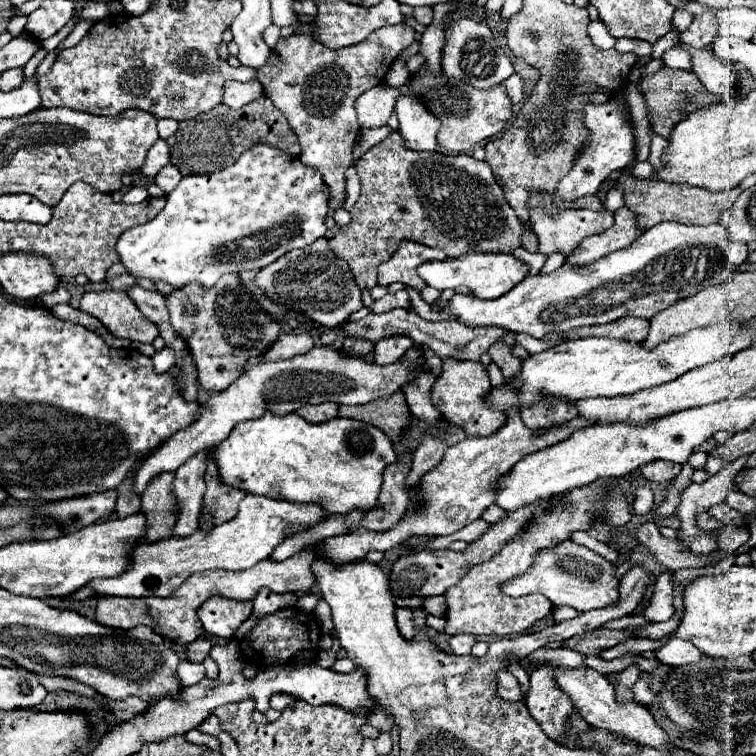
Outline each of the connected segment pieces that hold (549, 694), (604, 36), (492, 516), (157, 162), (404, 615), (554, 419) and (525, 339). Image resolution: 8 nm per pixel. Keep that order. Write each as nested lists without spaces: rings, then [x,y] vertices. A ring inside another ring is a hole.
[[[538,665],[530,675],[530,691],[526,695],[530,715],[540,723],[548,737],[560,741],[564,723],[572,711],[572,701],[558,687],[552,665]]]
[[[600,19],[590,21],[590,25],[588,25],[588,35],[590,35],[592,43],[594,43],[596,47],[600,47],[600,49],[610,49],[610,47],[614,47],[614,43],[616,43],[616,39],[608,33],[608,29],[604,27],[604,23],[602,23]]]
[[[490,505],[490,507],[486,509],[486,513],[482,513],[482,519],[488,521],[490,525],[494,525],[494,523],[498,523],[498,521],[504,519],[504,511],[502,511],[500,507],[496,507],[496,505]]]
[[[158,139],[152,145],[152,149],[150,149],[148,157],[146,157],[146,163],[142,167],[142,173],[148,175],[148,177],[154,177],[168,163],[170,163],[170,147],[168,147],[168,143],[164,139]]]
[[[398,607],[396,609],[396,621],[398,621],[398,629],[404,637],[412,639],[414,637],[414,615],[412,609],[408,607]]]
[[[540,401],[532,407],[522,409],[520,417],[528,429],[540,431],[566,425],[576,417],[576,409],[572,407],[572,403],[564,401]]]
[[[515,333],[516,343],[524,347],[530,354],[540,353],[553,347],[552,343],[538,340],[525,333]]]

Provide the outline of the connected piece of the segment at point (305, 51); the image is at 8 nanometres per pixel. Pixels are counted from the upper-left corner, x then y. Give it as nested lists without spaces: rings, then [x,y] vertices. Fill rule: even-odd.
[[[406,23],[394,27],[376,29],[366,41],[344,47],[344,49],[326,49],[310,35],[310,25],[304,25],[298,35],[290,35],[280,39],[278,45],[272,49],[268,63],[258,71],[258,81],[264,87],[264,95],[272,99],[272,103],[286,115],[292,131],[298,135],[302,153],[300,161],[318,173],[322,173],[324,183],[330,185],[330,203],[336,207],[344,201],[344,171],[352,165],[352,145],[360,133],[360,125],[354,113],[354,101],[366,89],[380,85],[392,65],[392,61],[400,55],[400,51],[414,43],[414,29]]]

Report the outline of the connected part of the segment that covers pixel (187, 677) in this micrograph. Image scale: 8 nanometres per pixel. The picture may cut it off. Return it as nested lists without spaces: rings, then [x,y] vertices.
[[[182,661],[182,663],[178,665],[176,675],[180,677],[182,685],[184,685],[184,687],[188,687],[188,685],[194,685],[194,683],[202,681],[202,679],[206,677],[206,669],[204,669],[204,665],[202,665],[202,663],[190,663],[190,661]]]

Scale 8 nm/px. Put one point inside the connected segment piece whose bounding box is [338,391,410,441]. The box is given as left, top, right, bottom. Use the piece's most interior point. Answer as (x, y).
(390, 414)

